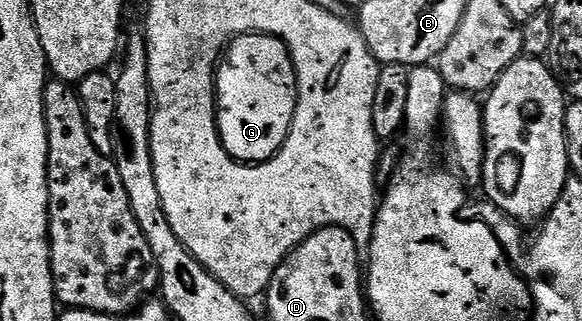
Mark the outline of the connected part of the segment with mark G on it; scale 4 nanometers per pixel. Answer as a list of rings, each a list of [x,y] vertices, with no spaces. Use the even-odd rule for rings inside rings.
[[[246,33],[231,40],[224,50],[224,60],[216,69],[216,112],[222,148],[233,160],[239,163],[271,161],[286,141],[297,102],[296,71],[290,52],[281,39],[269,37],[267,33]]]

